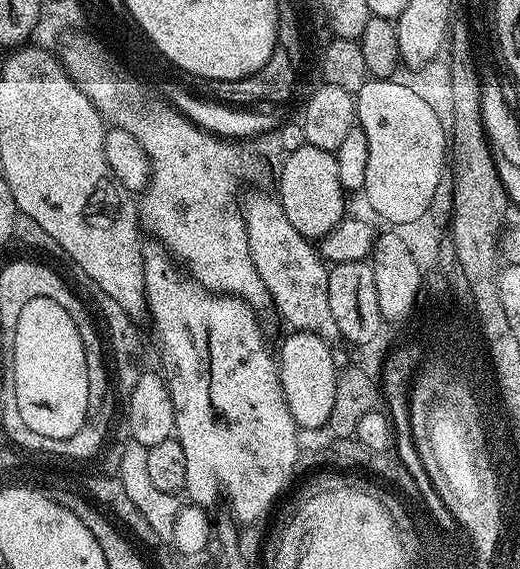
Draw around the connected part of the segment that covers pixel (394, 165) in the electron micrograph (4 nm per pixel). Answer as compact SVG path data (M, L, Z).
M369 79L365 81L359 91L354 94L356 99L356 123L358 128L366 135L366 144L370 150L370 156L366 162L366 183L362 190L362 196L368 200L369 207L372 208L382 220L389 221L389 223L392 224L389 226L392 227L399 227L402 224L411 223L414 219L419 219L422 215L426 215L432 205L432 200L438 191L438 187L445 180L444 157L446 161L446 130L442 123L438 121L437 115L434 115L433 108L431 108L417 92L412 91L408 83L405 83L404 81L402 83L398 80L399 79Z

